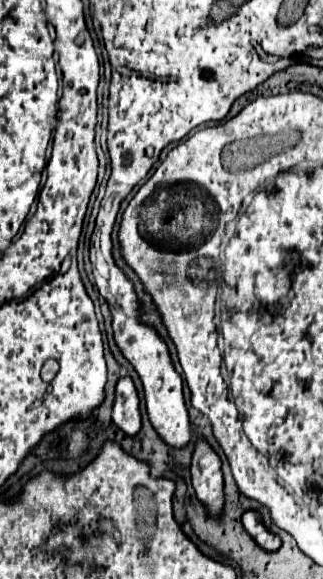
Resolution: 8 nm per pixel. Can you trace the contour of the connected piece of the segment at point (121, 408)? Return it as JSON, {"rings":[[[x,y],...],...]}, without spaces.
{"rings":[[[121,377],[115,391],[113,405],[113,423],[129,437],[135,437],[141,429],[141,413],[139,413],[139,397],[131,377]]]}

